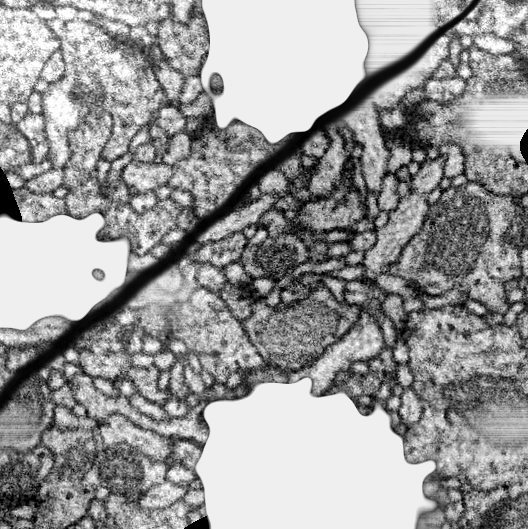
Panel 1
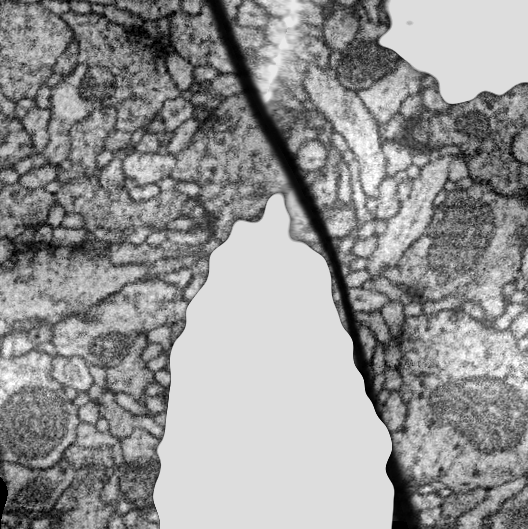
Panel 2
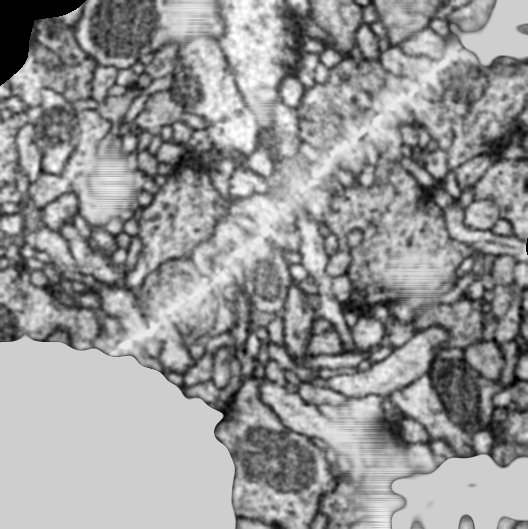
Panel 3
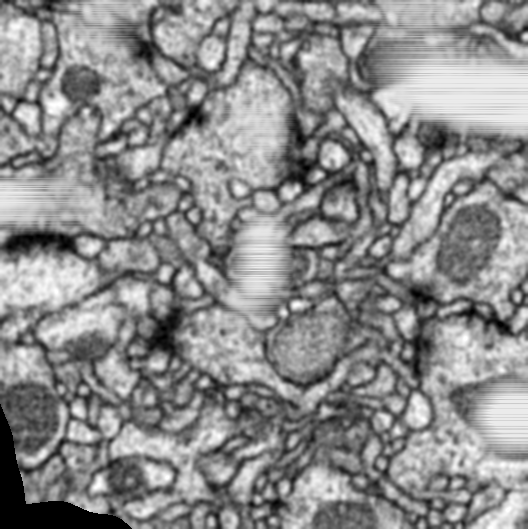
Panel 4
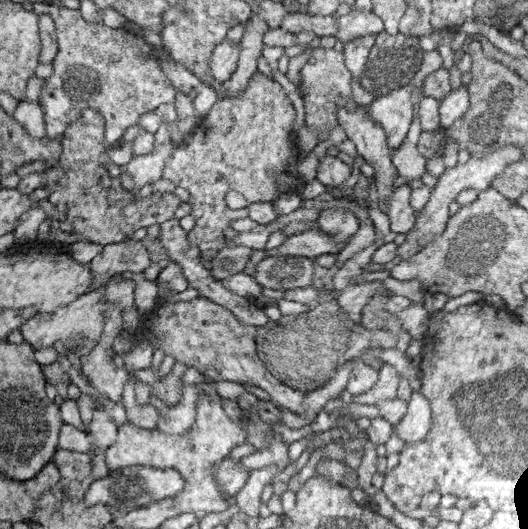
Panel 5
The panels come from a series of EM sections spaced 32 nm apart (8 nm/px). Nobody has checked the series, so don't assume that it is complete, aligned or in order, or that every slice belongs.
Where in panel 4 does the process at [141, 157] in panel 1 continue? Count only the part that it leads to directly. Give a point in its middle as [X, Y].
[136, 139]

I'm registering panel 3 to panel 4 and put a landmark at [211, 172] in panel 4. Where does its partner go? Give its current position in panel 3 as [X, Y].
[375, 211]

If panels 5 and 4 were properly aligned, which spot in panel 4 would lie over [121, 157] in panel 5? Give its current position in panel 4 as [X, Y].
[117, 148]

